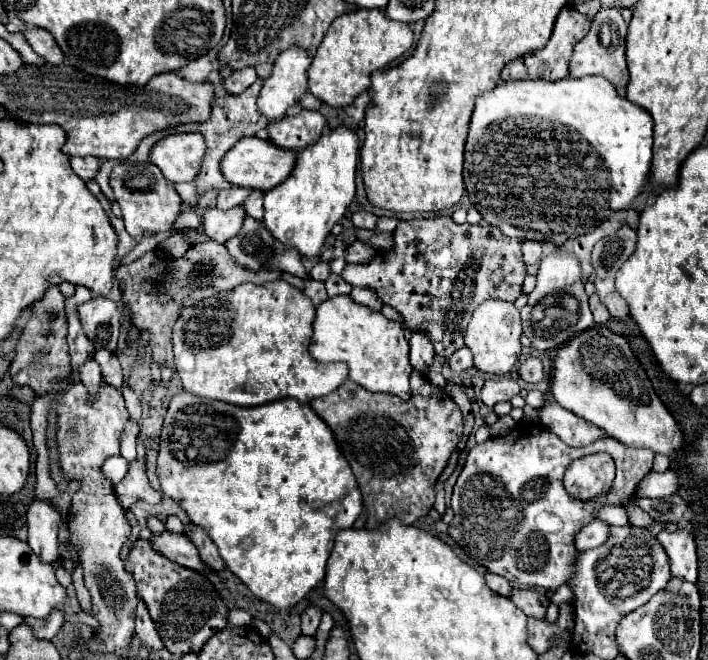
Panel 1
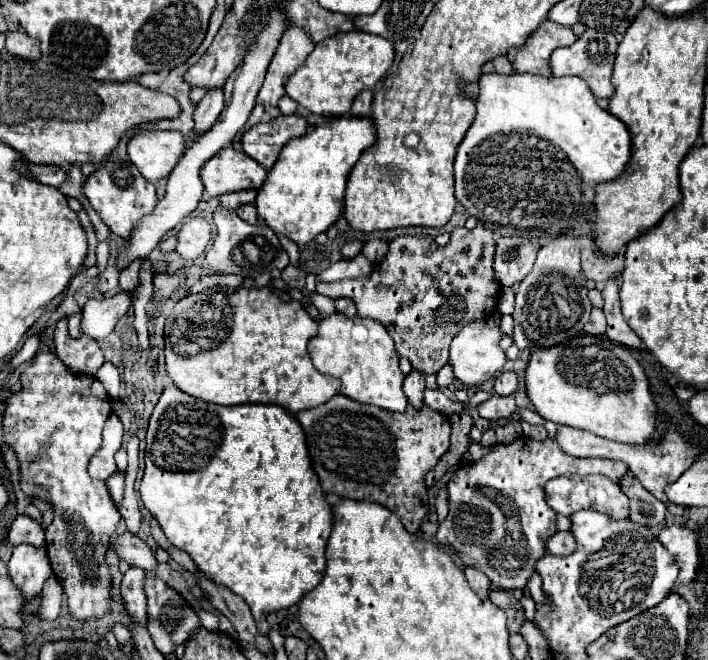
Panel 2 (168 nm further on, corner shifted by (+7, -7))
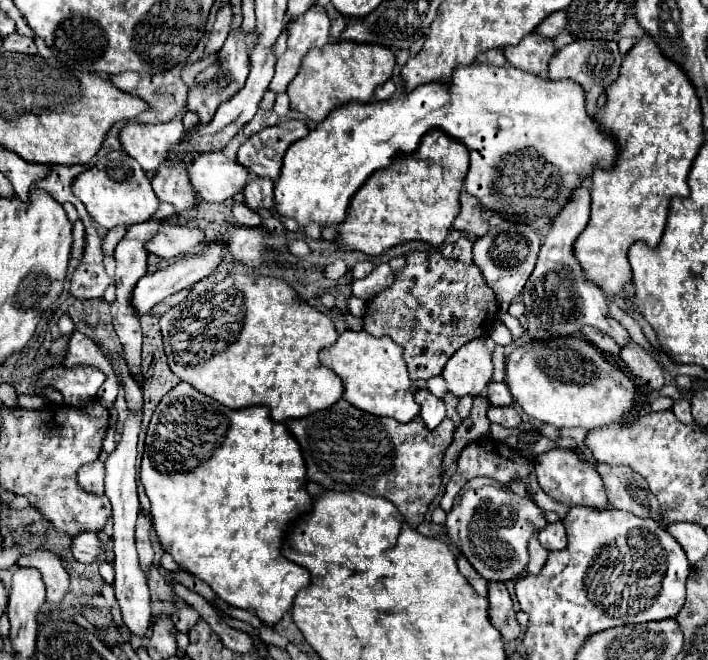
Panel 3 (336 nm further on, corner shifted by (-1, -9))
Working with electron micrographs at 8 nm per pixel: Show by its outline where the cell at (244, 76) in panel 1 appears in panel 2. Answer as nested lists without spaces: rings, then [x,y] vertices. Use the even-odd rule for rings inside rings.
[[[211,89],[205,93],[205,97],[197,103],[193,111],[195,121],[195,133],[205,133],[211,129],[211,125],[217,121],[219,113],[223,111],[223,89]]]

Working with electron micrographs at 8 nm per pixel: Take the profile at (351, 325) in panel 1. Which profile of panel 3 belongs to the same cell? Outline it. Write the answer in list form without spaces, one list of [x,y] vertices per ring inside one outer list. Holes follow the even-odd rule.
[[[347,329],[337,337],[335,345],[319,351],[319,359],[341,377],[345,385],[343,399],[353,403],[353,407],[373,415],[393,417],[399,423],[407,423],[417,417],[421,407],[413,399],[403,347],[399,347],[391,337],[373,337],[367,331]]]

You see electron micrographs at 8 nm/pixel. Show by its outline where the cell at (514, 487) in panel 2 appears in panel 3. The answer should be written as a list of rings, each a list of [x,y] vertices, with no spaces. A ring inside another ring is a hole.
[[[495,483],[465,491],[455,501],[445,527],[449,529],[449,541],[469,559],[483,579],[505,583],[519,579],[527,569],[529,539],[547,527],[547,519],[531,495],[519,497],[507,485]]]

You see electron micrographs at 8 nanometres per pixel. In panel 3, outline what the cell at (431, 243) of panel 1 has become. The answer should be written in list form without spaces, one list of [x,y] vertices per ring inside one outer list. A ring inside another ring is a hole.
[[[465,235],[459,237],[449,259],[439,251],[409,251],[405,255],[405,267],[395,273],[393,283],[367,303],[363,329],[375,337],[389,335],[405,349],[405,361],[413,381],[427,381],[441,375],[445,363],[461,345],[489,335],[495,325],[497,299],[473,261],[473,243]]]

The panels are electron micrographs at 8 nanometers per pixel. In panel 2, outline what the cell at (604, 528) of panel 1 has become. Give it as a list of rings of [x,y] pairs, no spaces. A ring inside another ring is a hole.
[[[557,531],[545,541],[545,547],[553,555],[569,555],[575,549],[575,537],[569,531]]]

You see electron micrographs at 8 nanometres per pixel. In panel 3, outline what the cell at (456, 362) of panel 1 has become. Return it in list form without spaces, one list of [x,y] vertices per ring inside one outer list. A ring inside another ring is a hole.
[[[433,377],[433,379],[427,381],[427,389],[429,389],[435,397],[443,399],[443,395],[447,393],[447,383],[445,383],[443,377]]]

